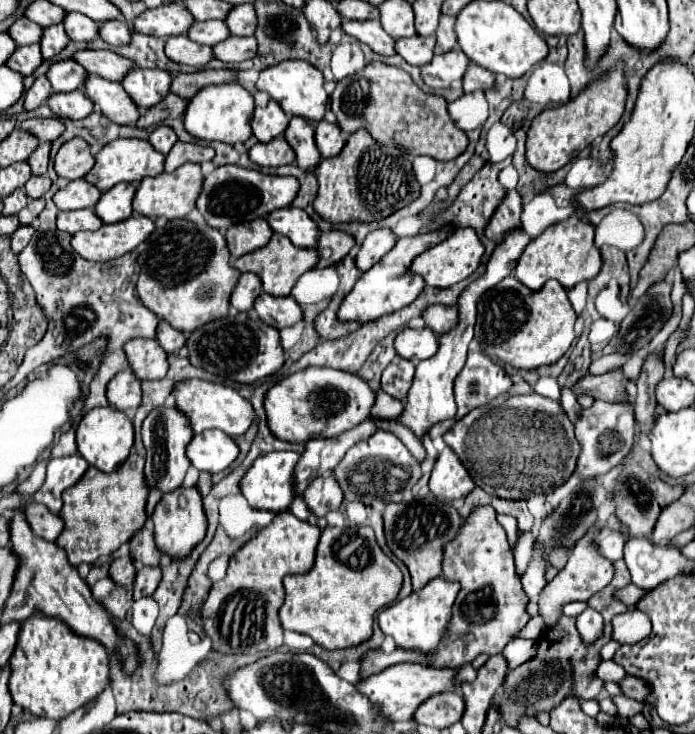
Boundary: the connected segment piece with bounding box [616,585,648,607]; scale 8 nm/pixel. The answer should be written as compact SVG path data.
M628 585L628 587L620 589L616 595L620 597L622 603L626 603L628 607L634 607L646 593L648 593L648 591L644 591L644 589L638 589L638 587L634 587L634 585Z

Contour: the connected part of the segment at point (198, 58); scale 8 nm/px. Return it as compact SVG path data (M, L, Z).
M186 35L168 37L164 51L166 51L166 57L172 59L174 63L184 63L184 65L192 65L192 67L204 67L210 59L214 59L212 47L198 45L198 43L190 41Z

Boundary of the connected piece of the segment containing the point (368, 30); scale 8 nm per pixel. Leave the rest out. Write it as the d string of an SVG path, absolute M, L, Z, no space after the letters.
M342 21L342 31L366 43L380 55L394 55L394 39L382 29L380 21Z

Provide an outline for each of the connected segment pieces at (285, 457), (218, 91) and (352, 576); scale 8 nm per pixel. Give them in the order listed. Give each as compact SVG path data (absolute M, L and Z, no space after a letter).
M282 451L282 453L268 453L262 455L254 461L254 465L246 471L244 479L240 481L242 495L248 499L250 507L254 509L264 509L272 513L288 511L288 505L296 497L296 479L294 479L294 469L296 463L300 461L300 455L294 451Z
M222 83L222 85L210 85L202 87L190 101L184 111L184 127L186 131L204 141L224 141L224 143L242 143L252 135L250 121L254 113L254 97L250 91L246 91L240 83Z
M326 527L316 549L316 563L304 575L286 575L286 599L280 607L284 629L310 635L324 649L358 645L372 635L374 613L390 605L402 587L402 573L384 555L370 527L338 529Z

